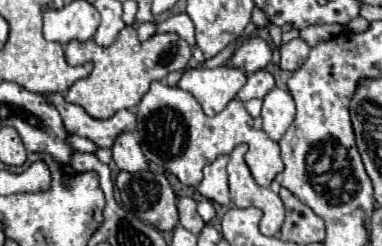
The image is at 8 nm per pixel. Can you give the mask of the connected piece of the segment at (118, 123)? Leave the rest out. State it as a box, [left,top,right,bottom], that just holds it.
[44,94,136,148]

